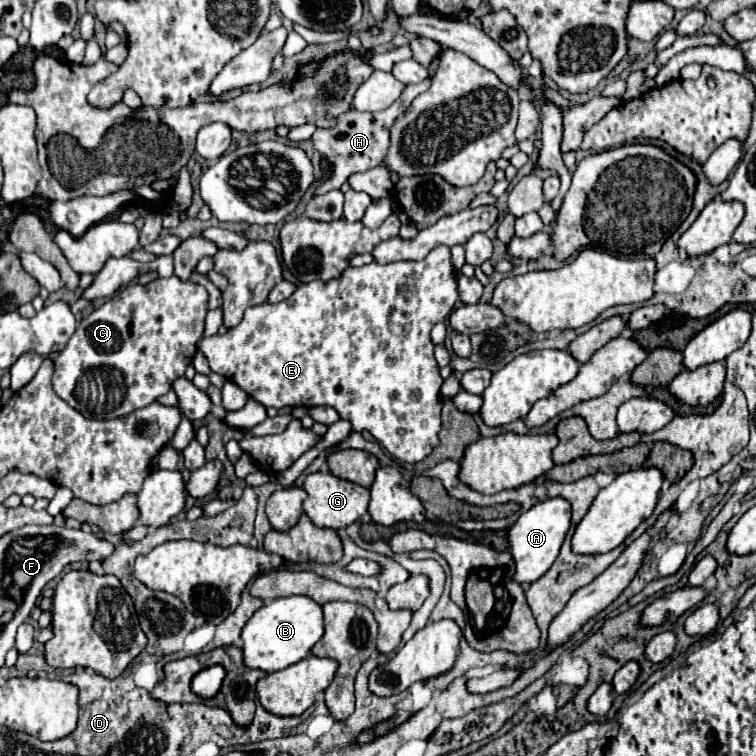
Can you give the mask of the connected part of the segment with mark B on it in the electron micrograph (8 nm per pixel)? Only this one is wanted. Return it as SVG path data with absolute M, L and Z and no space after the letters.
M287 596L277 598L261 606L245 624L243 658L247 668L259 668L263 672L277 672L311 654L311 648L323 636L323 610L309 596Z

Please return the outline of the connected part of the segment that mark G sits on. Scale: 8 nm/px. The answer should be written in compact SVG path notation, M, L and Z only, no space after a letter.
M313 472L313 474L309 474L305 478L303 488L307 492L307 500L303 502L303 510L315 526L339 530L339 528L345 528L345 526L353 524L355 520L359 520L367 512L369 490L355 484L355 482L341 480L341 478L333 476L331 472Z

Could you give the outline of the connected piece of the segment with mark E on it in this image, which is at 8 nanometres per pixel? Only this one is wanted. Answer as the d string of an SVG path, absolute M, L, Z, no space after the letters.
M437 246L419 262L371 262L361 268L347 268L337 280L301 284L279 304L265 302L247 308L239 326L223 336L203 338L199 350L209 360L211 372L235 382L263 406L333 406L343 420L353 424L355 432L369 430L399 462L417 464L437 448L441 432L443 378L439 376L429 332L449 316L457 300L457 274L453 272L451 250Z

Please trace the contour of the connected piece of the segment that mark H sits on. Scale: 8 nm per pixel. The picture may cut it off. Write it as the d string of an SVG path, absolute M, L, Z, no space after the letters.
M429 80L425 82L419 82L419 84L409 84L405 88L405 92L401 94L401 98L391 104L389 108L381 110L381 112L357 112L357 110L349 110L345 112L343 116L339 116L337 124L333 128L317 128L315 134L313 134L313 146L323 154L323 156L341 156L341 158L333 158L333 174L327 182L321 182L313 196L319 196L319 194L327 194L331 190L337 190L341 188L351 174L357 174L357 172L367 172L375 166L383 166L385 164L385 152L389 150L389 128L393 126L393 122L397 120L399 114L403 114L409 104L429 88Z

